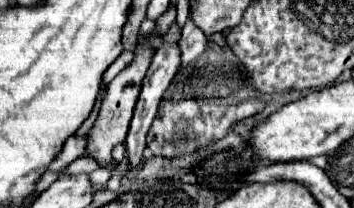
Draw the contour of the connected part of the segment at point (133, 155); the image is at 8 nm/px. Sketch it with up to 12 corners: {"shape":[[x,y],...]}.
{"shape":[[171,24],[143,78],[125,138],[139,168],[147,130],[179,68],[181,32]]}

